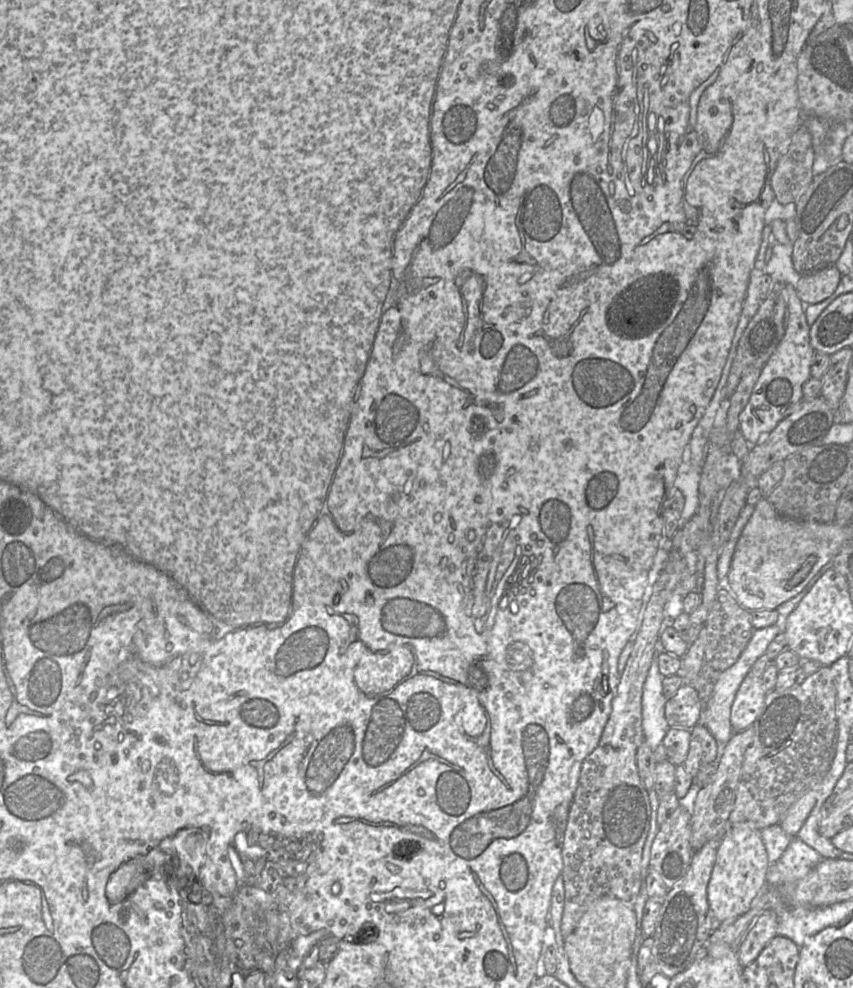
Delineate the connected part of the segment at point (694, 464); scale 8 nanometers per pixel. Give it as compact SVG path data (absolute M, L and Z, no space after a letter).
M717 387L704 415L697 423L689 443L685 447L683 461L674 482L675 487L683 493L685 498L684 508L681 513L682 525L695 515L699 508L699 482L705 446L713 429L716 412L725 396L725 387L723 390Z

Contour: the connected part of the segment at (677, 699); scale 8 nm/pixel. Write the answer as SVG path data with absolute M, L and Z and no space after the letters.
M685 681L675 695L667 699L665 704L665 718L670 727L692 729L700 723L700 715L704 703L697 691Z

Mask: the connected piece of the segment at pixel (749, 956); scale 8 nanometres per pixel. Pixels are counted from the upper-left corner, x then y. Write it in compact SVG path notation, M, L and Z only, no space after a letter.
M772 909L765 910L754 922L740 943L737 954L742 967L752 963L778 932L778 917Z

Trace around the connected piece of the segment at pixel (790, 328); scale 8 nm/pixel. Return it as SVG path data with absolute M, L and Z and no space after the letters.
M791 284L784 285L783 297L788 310L785 335L775 352L761 369L749 401L739 415L739 431L742 433L743 437L751 443L760 442L763 437L775 429L780 421L791 415L797 409L798 405L803 401L802 387L804 383L811 378L810 369L816 351L810 344L810 325L807 322L804 312L806 306L810 304L805 304L798 298L796 290Z

